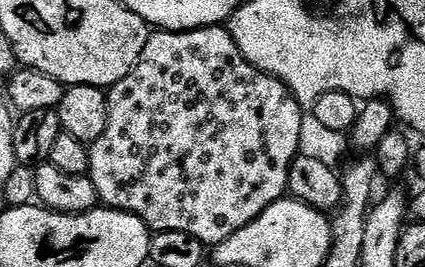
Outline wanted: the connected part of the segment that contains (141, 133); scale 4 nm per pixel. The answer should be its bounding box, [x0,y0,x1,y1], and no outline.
[88,27,305,246]

